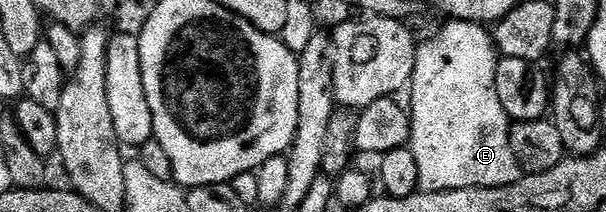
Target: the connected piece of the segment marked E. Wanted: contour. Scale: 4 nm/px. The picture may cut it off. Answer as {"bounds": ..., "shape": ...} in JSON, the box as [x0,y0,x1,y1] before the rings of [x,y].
{"bounds":[409,20,521,192],"shape":[[[447,20],[444,28],[436,34],[432,40],[427,40],[415,49],[415,69],[411,75],[409,93],[411,92],[411,104],[409,103],[409,115],[411,117],[411,139],[409,149],[417,162],[417,178],[419,188],[425,192],[444,192],[445,190],[457,190],[458,188],[496,188],[497,186],[509,186],[521,178],[521,169],[517,158],[513,154],[511,145],[512,121],[505,114],[505,106],[501,106],[501,98],[497,98],[495,89],[495,75],[500,57],[492,33],[484,25],[465,22],[464,20]]]}

